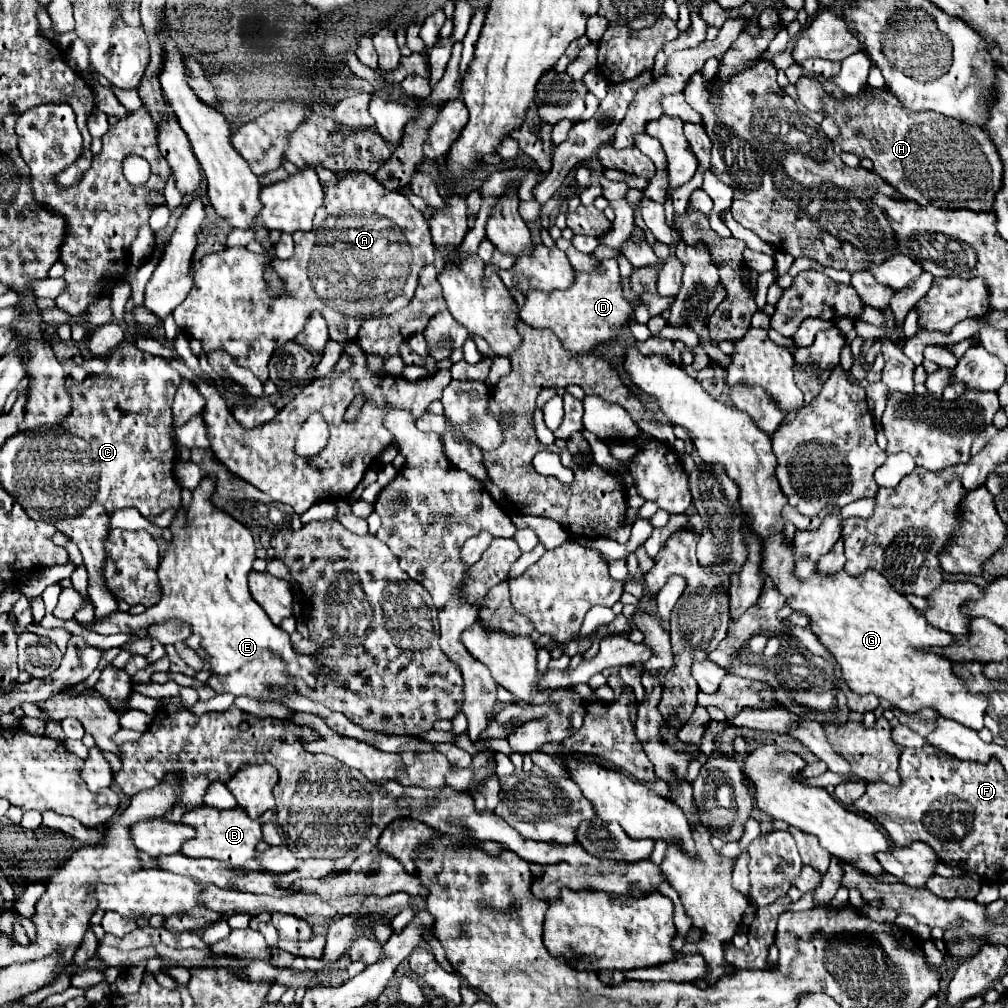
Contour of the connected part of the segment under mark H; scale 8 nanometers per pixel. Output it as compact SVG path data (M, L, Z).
M802 76L802 78L796 82L796 90L798 90L800 102L802 102L808 110L812 110L812 112L818 112L818 110L820 110L820 112L830 112L830 114L834 116L834 120L836 120L836 124L838 124L838 128L840 128L840 146L842 146L842 150L844 150L844 152L854 152L854 154L858 154L860 158L870 158L870 160L874 162L874 172L880 174L890 186L894 186L906 200L914 200L914 202L922 204L922 206L932 204L932 206L940 206L940 208L966 208L966 210L976 210L976 212L992 212L992 210L994 210L994 198L996 198L996 194L1000 192L1002 178L1004 178L1004 170L1002 170L1002 160L1000 160L1000 156L998 156L998 152L996 152L996 146L992 144L992 140L988 138L988 134L986 134L980 126L964 126L964 122L956 122L954 118L944 118L944 114L936 114L936 112L916 114L916 112L908 110L908 108L906 108L894 94L890 94L890 92L874 92L874 94L870 94L868 90L864 90L864 92L858 94L858 96L846 96L842 102L834 102L834 100L822 90L820 82L816 82L816 80L808 78L808 76Z

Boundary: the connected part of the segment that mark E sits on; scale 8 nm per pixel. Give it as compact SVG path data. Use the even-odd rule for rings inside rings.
M202 478L200 486L192 492L192 504L188 510L180 510L170 530L174 534L164 554L158 578L162 586L162 598L156 606L150 606L142 614L118 612L106 620L92 622L90 628L98 634L132 634L134 630L148 630L164 620L180 620L192 628L192 634L202 636L204 660L210 664L208 686L214 692L230 692L234 696L252 696L260 702L282 704L274 688L286 694L300 694L292 684L292 678L304 680L310 690L316 688L318 676L328 676L330 668L318 664L310 654L300 654L290 644L290 636L274 626L266 612L254 602L248 590L248 574L256 560L256 546L252 534L212 506L210 496L214 492L212 478Z

